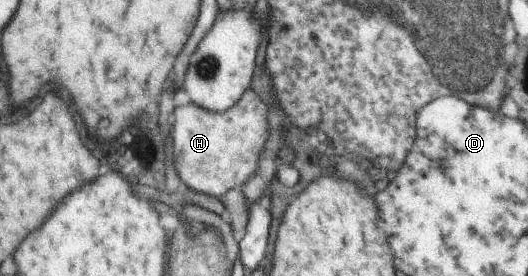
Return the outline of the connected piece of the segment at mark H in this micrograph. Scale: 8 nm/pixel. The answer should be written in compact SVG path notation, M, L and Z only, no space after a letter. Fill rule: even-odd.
M251 87L243 92L233 107L224 112L214 112L189 102L186 105L175 107L171 120L172 161L181 178L181 183L189 190L216 198L221 197L231 188L241 187L251 175L256 173L260 156L272 136L272 125L268 120L268 107L262 97Z

